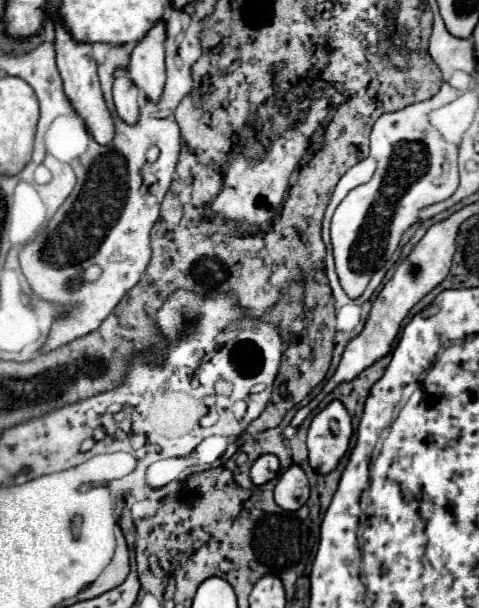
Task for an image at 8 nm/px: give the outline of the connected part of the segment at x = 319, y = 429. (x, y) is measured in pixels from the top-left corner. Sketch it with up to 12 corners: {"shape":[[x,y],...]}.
{"shape":[[339,400],[311,420],[309,464],[329,474],[349,448],[351,416]]}

